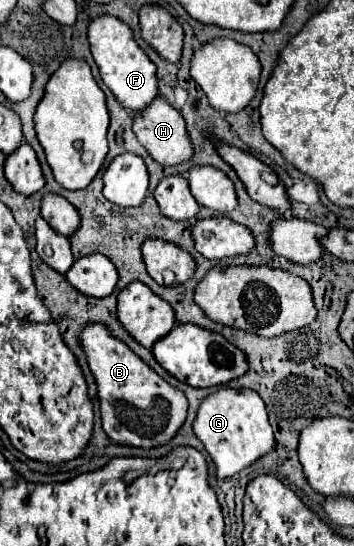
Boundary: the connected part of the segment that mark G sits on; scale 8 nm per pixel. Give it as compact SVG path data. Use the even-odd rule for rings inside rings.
M222 387L216 393L208 395L198 409L194 433L202 441L210 459L214 461L218 469L218 479L228 479L240 473L274 447L274 435L268 421L266 405L260 395L250 389Z

